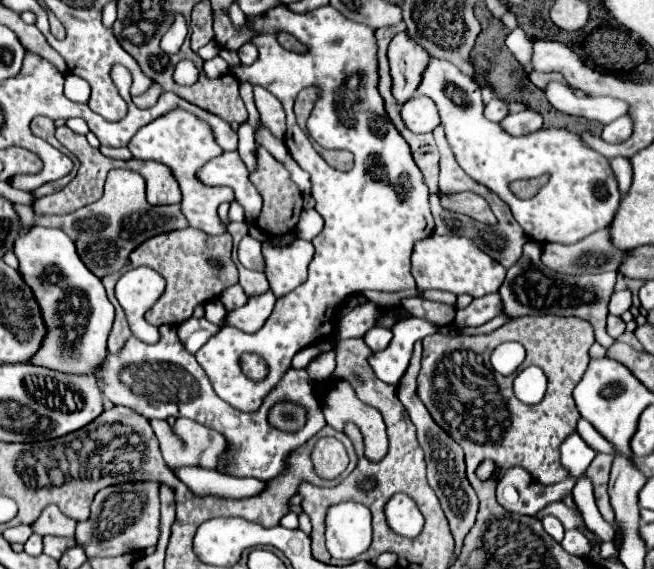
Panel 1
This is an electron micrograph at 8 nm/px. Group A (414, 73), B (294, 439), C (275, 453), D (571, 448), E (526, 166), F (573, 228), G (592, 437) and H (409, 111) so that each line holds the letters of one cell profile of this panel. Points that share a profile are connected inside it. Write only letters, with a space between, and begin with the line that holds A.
A
B C
D
E F
G
H

